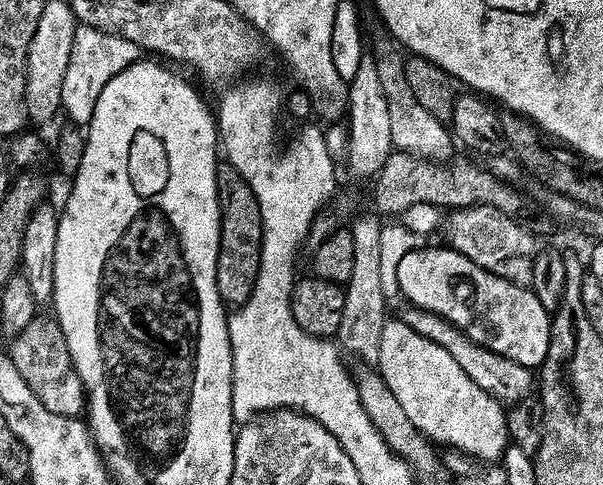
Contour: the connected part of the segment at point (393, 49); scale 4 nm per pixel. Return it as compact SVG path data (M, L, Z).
M381 34L372 44L372 59L380 74L380 86L384 86L384 98L388 98L388 115L392 117L392 142L395 149L419 158L438 158L442 148L452 144L452 136L447 125L441 124L423 106L416 102L411 87L408 86L405 66L407 57L393 36Z

